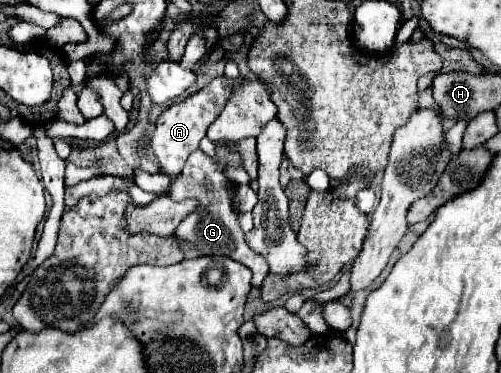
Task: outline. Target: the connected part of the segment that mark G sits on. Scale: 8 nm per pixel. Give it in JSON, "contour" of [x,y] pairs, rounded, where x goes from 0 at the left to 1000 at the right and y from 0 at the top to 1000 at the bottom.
{"contour":[[[383,408],[371,429],[363,472],[343,499],[339,531],[347,536],[399,531],[399,552],[355,606],[351,633],[367,638],[367,649],[375,649],[375,660],[391,665],[399,681],[439,681],[439,686],[447,681],[471,702],[483,702],[503,724],[503,761],[519,772],[527,745],[535,740],[535,702],[527,702],[527,692],[519,692],[507,670],[499,670],[487,643],[487,622],[479,617],[471,563],[463,558],[459,509],[455,509],[459,493],[463,488],[451,477],[443,445],[431,429],[415,424],[407,408]]]}

